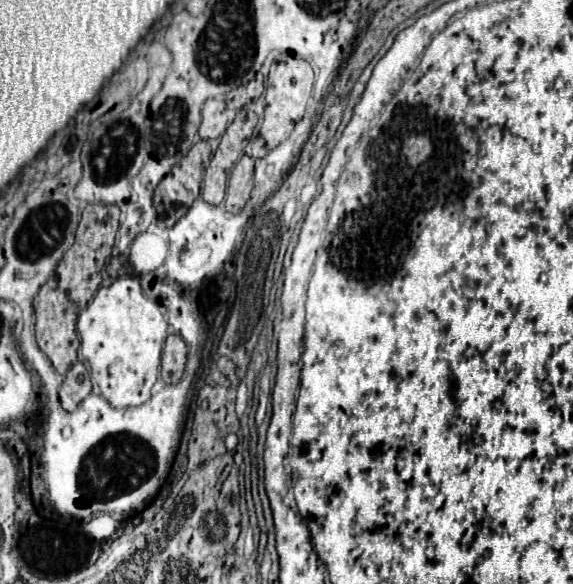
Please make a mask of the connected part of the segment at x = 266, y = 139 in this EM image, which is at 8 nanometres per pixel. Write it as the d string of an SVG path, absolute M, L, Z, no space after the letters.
M280 55L274 59L272 67L270 67L270 75L266 81L266 97L264 97L264 123L256 135L256 139L252 139L252 157L264 157L266 153L270 153L274 147L278 147L280 143L284 143L296 121L302 119L304 109L306 109L306 101L310 97L310 89L312 89L312 67L308 65L308 61L304 59L296 59L296 57L286 57Z

